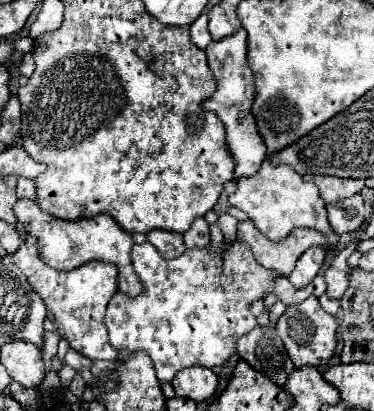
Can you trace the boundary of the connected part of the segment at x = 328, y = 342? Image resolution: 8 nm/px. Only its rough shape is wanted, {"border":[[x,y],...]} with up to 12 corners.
{"border":[[315,296],[277,320],[295,368],[325,368],[337,320]]}

